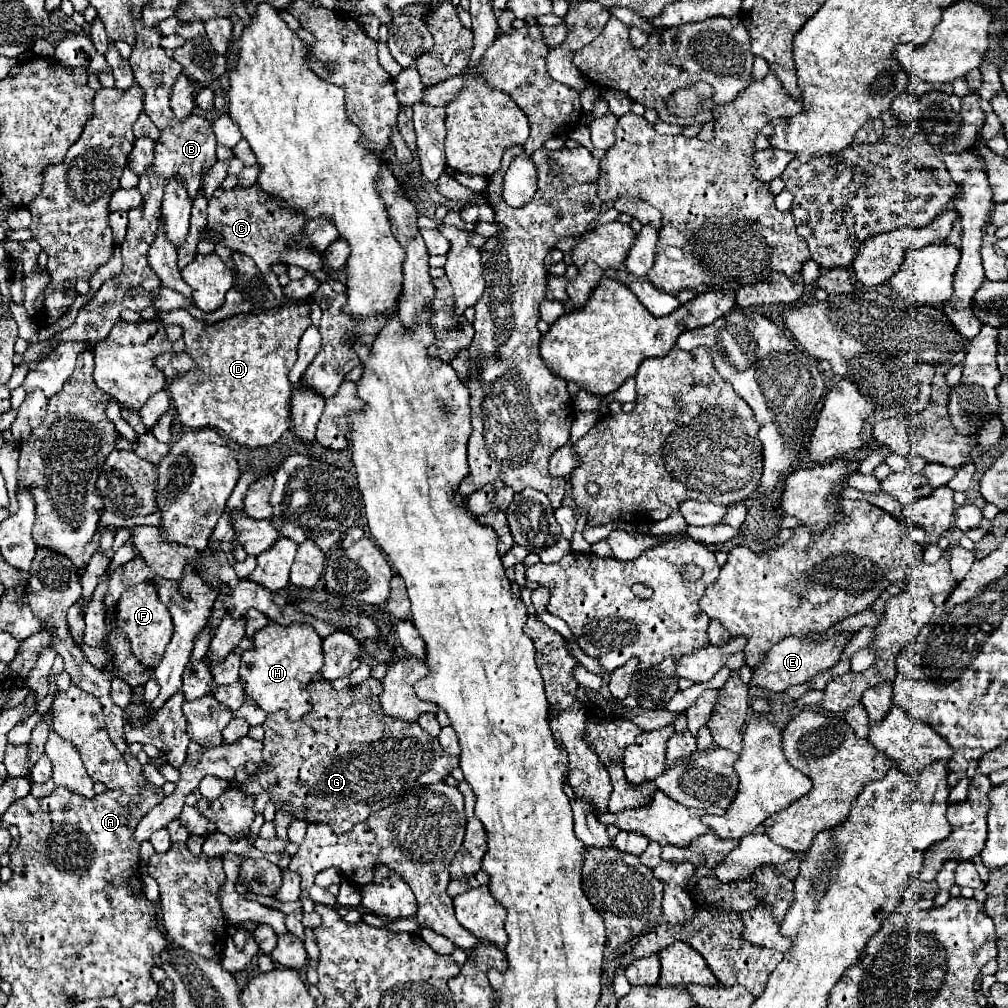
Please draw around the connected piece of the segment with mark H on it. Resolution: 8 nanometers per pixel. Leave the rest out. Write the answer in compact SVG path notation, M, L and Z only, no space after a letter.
M267 623L253 635L253 649L243 651L241 655L241 681L245 685L245 695L255 701L267 713L285 711L287 719L299 721L305 713L311 711L311 695L307 683L319 675L323 667L321 637L311 625L277 625Z

